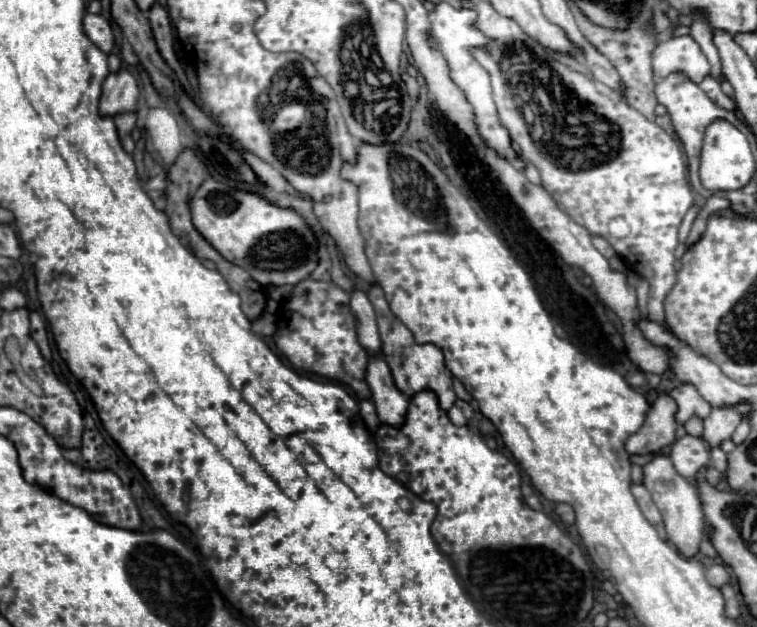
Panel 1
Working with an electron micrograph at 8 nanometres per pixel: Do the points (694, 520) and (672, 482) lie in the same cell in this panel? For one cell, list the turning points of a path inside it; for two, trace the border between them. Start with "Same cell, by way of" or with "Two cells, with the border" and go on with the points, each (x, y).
Same cell, by way of (688, 499)

